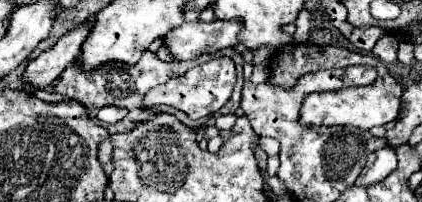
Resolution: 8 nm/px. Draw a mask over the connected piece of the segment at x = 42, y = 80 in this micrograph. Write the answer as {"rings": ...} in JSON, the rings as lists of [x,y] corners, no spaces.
{"rings":[[[89,22],[79,24],[75,30],[61,36],[51,50],[45,50],[39,58],[29,60],[25,72],[21,74],[21,82],[33,88],[51,86],[61,76],[61,72],[77,60],[81,44],[87,38],[87,34],[89,34]]]}

